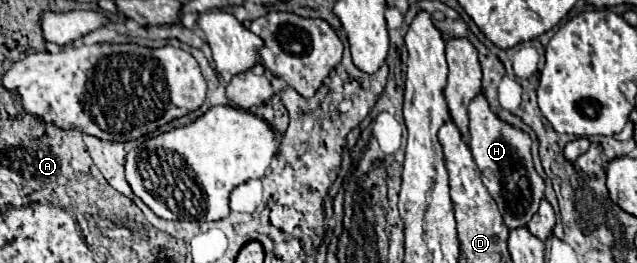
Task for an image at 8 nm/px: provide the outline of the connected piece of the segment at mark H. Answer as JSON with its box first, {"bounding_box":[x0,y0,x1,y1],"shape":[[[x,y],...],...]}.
{"bounding_box":[468,92,544,228],"shape":[[[478,92],[472,104],[468,104],[468,120],[470,120],[468,144],[472,150],[474,162],[482,172],[484,186],[488,188],[488,192],[492,194],[492,198],[496,200],[502,212],[504,224],[508,228],[526,226],[530,218],[534,216],[534,212],[538,212],[538,204],[544,198],[544,180],[538,176],[532,164],[532,154],[530,154],[532,138],[526,132],[502,122],[490,110],[490,104],[484,92]]]}

